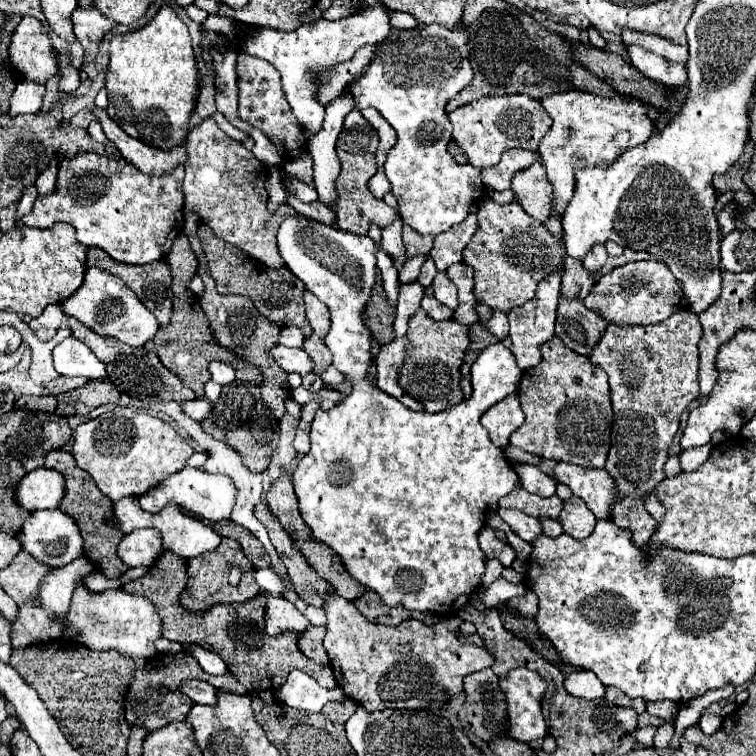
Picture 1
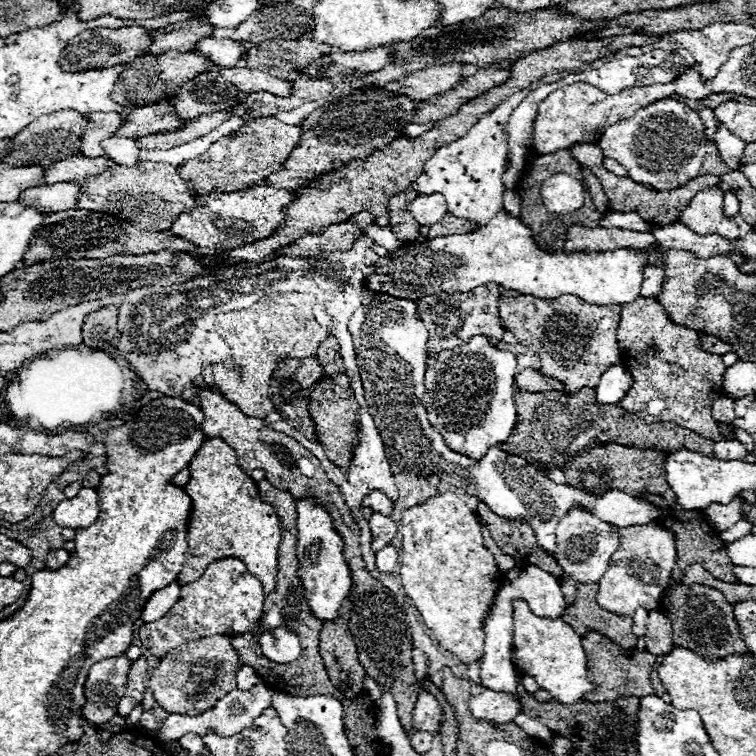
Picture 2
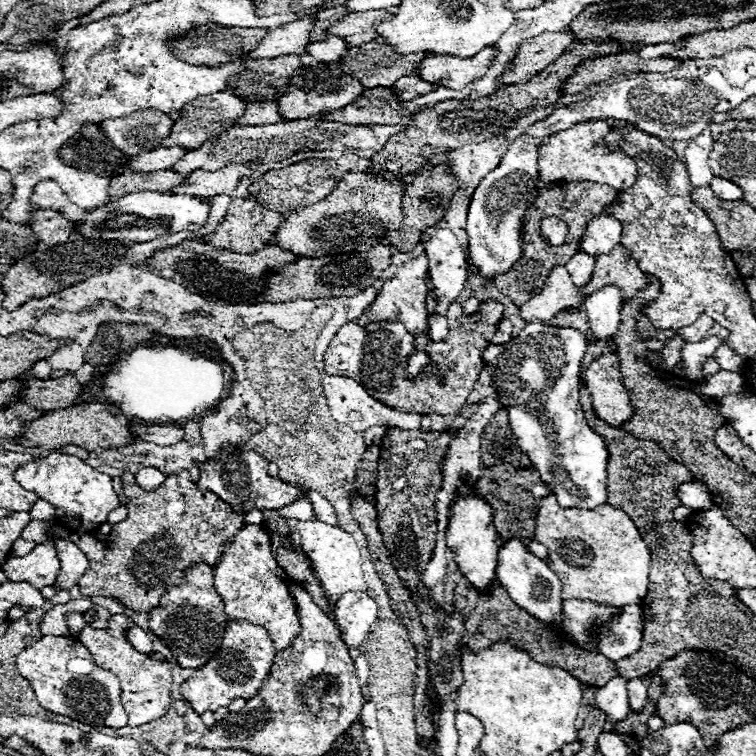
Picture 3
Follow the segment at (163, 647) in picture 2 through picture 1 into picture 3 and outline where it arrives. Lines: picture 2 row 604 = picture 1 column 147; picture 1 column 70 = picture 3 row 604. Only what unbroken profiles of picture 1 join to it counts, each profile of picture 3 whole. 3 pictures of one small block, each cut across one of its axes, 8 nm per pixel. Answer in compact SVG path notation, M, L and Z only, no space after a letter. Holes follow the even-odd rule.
M204 562L192 564L192 568L184 572L182 582L178 586L168 588L166 594L160 598L160 604L148 612L148 628L172 650L172 656L182 668L204 666L220 648L224 628L228 626L224 600L216 592L212 580L214 580L212 566Z

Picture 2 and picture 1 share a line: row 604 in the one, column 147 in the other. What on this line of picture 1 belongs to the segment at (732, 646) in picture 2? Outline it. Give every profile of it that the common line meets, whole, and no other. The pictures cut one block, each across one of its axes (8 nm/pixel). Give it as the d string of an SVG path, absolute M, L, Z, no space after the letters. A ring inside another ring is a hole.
M188 654L188 666L186 666L186 658L180 656L156 656L154 664L148 664L144 670L138 670L132 676L128 694L124 698L124 712L126 712L126 722L130 726L140 726L148 732L154 732L170 722L182 722L190 708L192 708L192 700L188 700L184 694L178 694L178 686L184 680L204 680L208 684L212 684L214 688L226 688L228 692L236 692L236 694L246 694L246 688L232 676L232 674L224 674L224 676L212 676L206 674L198 660L194 656Z

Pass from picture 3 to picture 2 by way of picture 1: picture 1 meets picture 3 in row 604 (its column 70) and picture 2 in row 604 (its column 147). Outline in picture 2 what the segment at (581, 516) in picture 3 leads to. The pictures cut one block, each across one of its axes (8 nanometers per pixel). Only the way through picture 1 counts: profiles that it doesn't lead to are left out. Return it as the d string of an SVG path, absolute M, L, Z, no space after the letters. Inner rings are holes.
M658 524L628 526L628 528L618 528L618 532L620 532L620 546L612 554L608 570L598 582L600 590L596 594L596 600L600 608L606 608L606 612L618 616L632 616L638 608L647 611L656 610L670 582L672 568L676 562L674 534L660 528Z

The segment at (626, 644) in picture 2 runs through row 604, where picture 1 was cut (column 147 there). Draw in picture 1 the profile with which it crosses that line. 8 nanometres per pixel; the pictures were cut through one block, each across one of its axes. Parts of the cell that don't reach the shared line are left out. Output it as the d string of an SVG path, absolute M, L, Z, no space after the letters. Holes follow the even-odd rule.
M162 552L158 560L150 566L150 570L124 586L124 592L138 594L148 598L158 616L162 618L162 636L180 644L198 644L204 650L218 654L226 668L236 676L236 680L248 690L276 690L284 684L290 670L302 670L318 680L324 688L336 688L336 678L330 666L320 666L308 660L298 650L298 634L286 632L280 636L266 636L264 632L264 600L256 596L248 604L220 604L220 608L212 608L212 612L204 612L204 616L192 616L192 612L184 612L180 608L180 592L184 590L186 580L186 564L180 556L172 556L172 552Z

